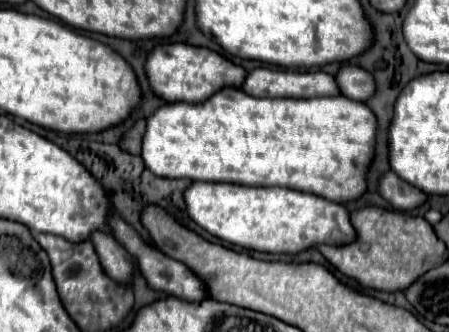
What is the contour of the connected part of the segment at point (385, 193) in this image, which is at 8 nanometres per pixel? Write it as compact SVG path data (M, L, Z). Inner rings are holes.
M387 172L381 182L381 196L397 210L415 210L429 200L429 194L401 180L395 172Z

